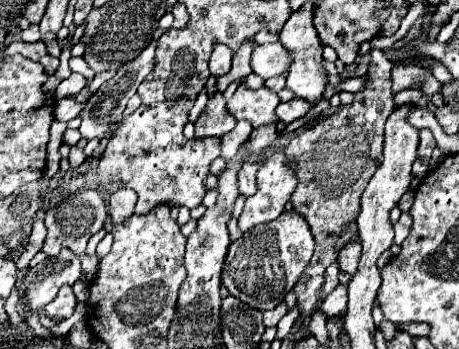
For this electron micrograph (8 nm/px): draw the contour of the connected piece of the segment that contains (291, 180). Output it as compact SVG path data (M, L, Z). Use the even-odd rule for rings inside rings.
M278 149L258 169L256 173L258 191L246 199L244 211L238 219L242 231L248 231L258 223L268 223L284 211L284 205L288 203L298 183L296 173L288 167L286 161L288 157L284 149Z

